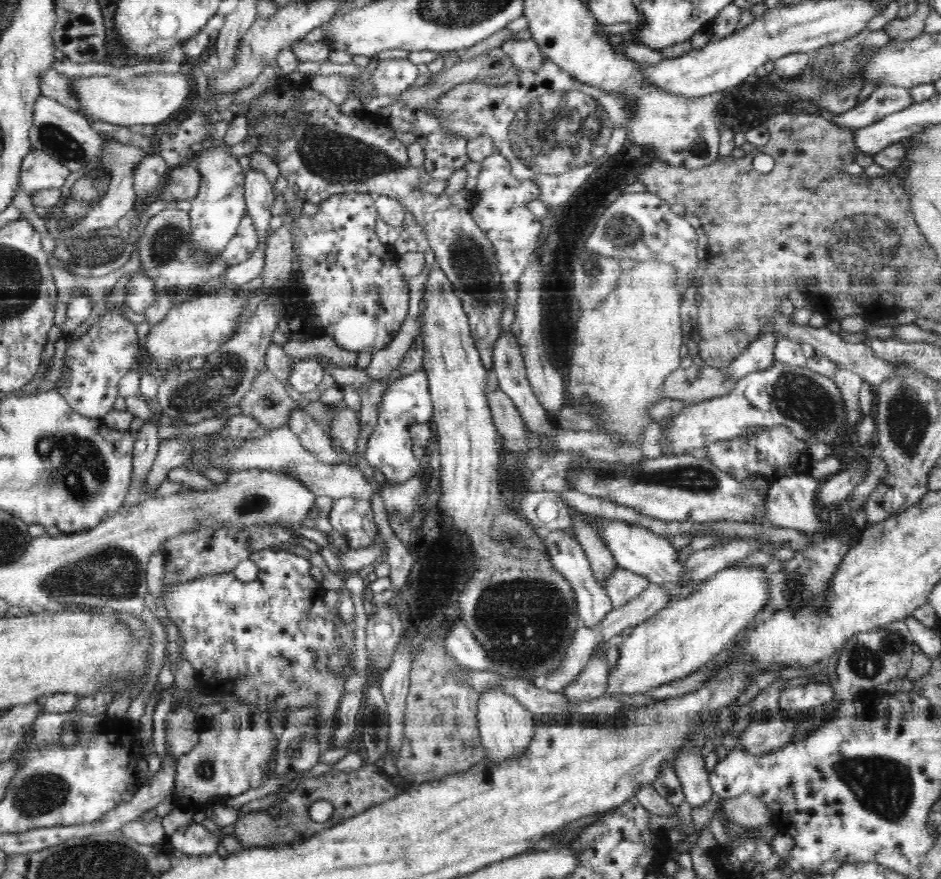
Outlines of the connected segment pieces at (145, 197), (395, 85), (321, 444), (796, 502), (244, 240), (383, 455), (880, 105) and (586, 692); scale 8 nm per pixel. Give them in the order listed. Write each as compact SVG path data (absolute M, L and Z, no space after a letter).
M147 155L133 172L133 183L139 205L150 202L160 188L169 164L159 155Z
M380 60L370 76L376 97L400 94L410 88L423 68L406 60Z
M292 410L286 425L300 438L302 447L325 464L342 464L338 461L338 455L332 449L331 438L324 432L324 426L316 423L305 410Z
M794 474L788 478L780 478L780 481L769 485L767 491L767 505L765 506L765 521L773 526L798 530L804 534L815 534L821 538L832 534L833 529L825 532L826 524L818 519L814 511L814 502L819 489L819 480L811 475Z
M246 212L246 216L240 222L238 234L228 242L220 257L229 266L240 264L240 262L250 259L250 256L252 256L252 253L257 248L257 244L258 237L255 228L249 213Z
M421 369L391 382L390 386L386 388L386 393L379 407L377 426L370 434L367 448L364 450L368 465L374 470L380 468L390 483L402 484L414 476L422 474L424 463L420 462L412 453L415 441L412 440L409 430L416 423L428 424L433 412L426 371Z
M878 86L865 101L834 116L832 123L838 127L856 130L886 115L908 108L912 103L908 89L900 86Z
M598 650L588 664L578 674L572 684L565 686L559 694L571 702L588 702L606 694L609 680L609 668L605 652Z

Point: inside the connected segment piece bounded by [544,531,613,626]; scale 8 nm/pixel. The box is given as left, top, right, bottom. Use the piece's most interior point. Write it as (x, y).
(592, 602)

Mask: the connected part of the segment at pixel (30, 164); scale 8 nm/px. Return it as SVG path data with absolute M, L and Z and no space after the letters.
M42 150L31 151L24 156L19 172L19 184L28 195L37 190L59 189L70 170L60 161Z

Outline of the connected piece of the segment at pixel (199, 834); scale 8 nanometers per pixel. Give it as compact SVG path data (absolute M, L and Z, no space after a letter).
M198 824L186 825L178 830L173 830L167 841L171 848L192 856L198 856L216 853L218 842L221 840L206 830L204 825Z

